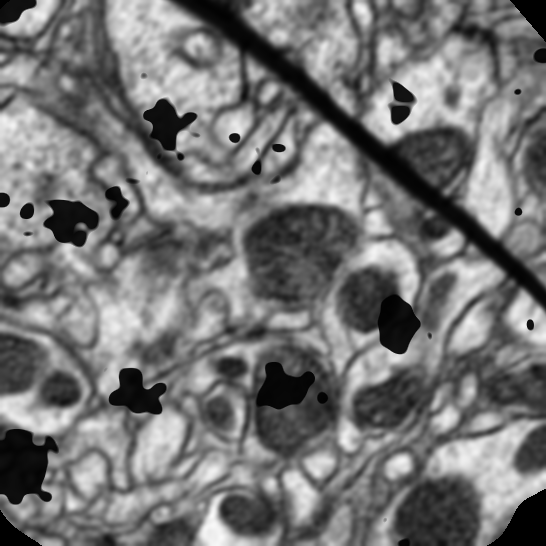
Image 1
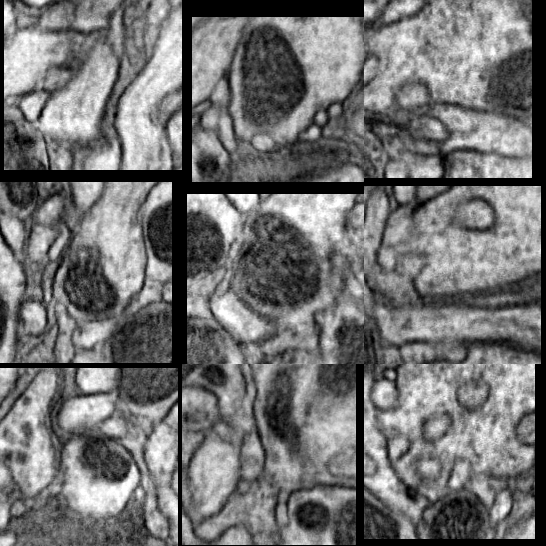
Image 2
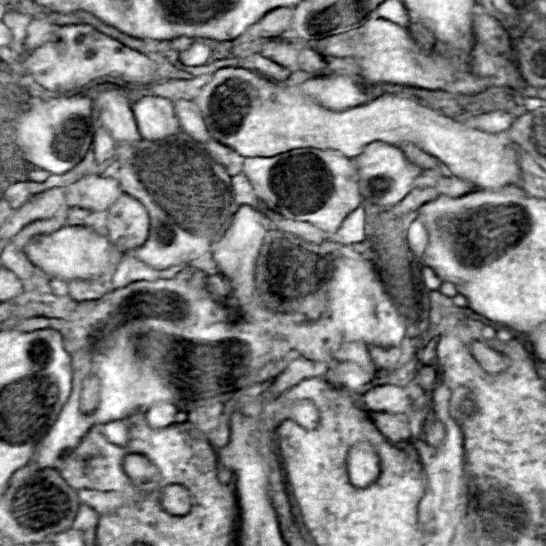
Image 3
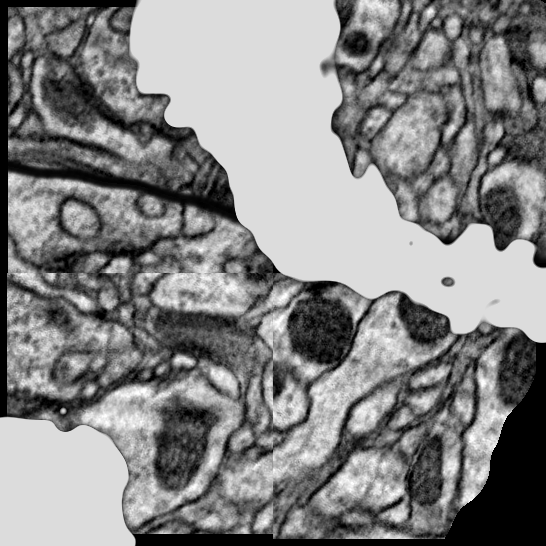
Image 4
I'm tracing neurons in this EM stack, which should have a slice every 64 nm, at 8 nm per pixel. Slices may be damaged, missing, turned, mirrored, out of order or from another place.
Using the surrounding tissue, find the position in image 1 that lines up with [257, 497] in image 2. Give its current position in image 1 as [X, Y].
[113, 418]

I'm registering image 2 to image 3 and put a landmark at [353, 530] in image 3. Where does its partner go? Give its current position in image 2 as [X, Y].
[532, 233]

